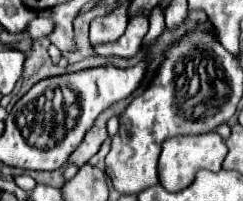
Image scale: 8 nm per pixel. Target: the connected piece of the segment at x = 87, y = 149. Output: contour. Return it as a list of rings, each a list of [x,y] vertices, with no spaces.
[[[132,93],[128,99],[116,101],[114,105],[110,105],[108,109],[104,109],[104,111],[96,117],[96,121],[94,121],[92,129],[86,133],[84,141],[82,141],[82,143],[76,147],[76,151],[68,157],[68,165],[82,167],[84,163],[88,163],[88,159],[90,159],[92,155],[96,155],[96,153],[98,153],[100,145],[102,145],[102,143],[104,143],[104,139],[108,137],[108,133],[106,133],[106,121],[108,121],[110,117],[114,117],[114,115],[120,115],[120,113],[128,107],[128,103],[132,101],[132,97],[137,96],[140,96],[139,93]]]

